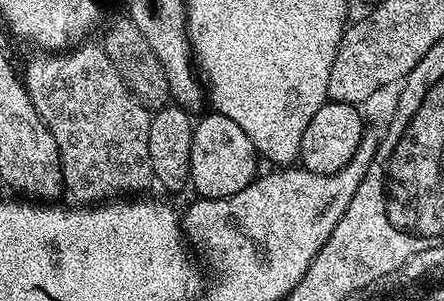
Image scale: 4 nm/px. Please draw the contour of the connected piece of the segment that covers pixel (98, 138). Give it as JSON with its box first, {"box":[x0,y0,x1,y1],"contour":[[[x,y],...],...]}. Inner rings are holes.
{"box":[24,44,154,204],"contour":[[[79,44],[65,52],[38,52],[24,70],[24,85],[30,103],[44,120],[60,152],[63,187],[78,204],[101,204],[123,196],[138,196],[152,186],[154,173],[148,160],[148,132],[151,111],[130,95],[130,89],[116,72],[101,45]]]}

